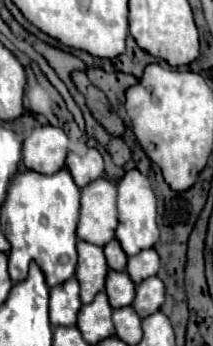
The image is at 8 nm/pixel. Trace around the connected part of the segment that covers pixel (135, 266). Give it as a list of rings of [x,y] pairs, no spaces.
[[[142,250],[140,254],[128,258],[128,266],[126,266],[126,272],[130,274],[130,278],[134,280],[134,284],[140,284],[144,282],[146,278],[154,276],[160,268],[160,260],[158,260],[158,254],[156,250]]]

